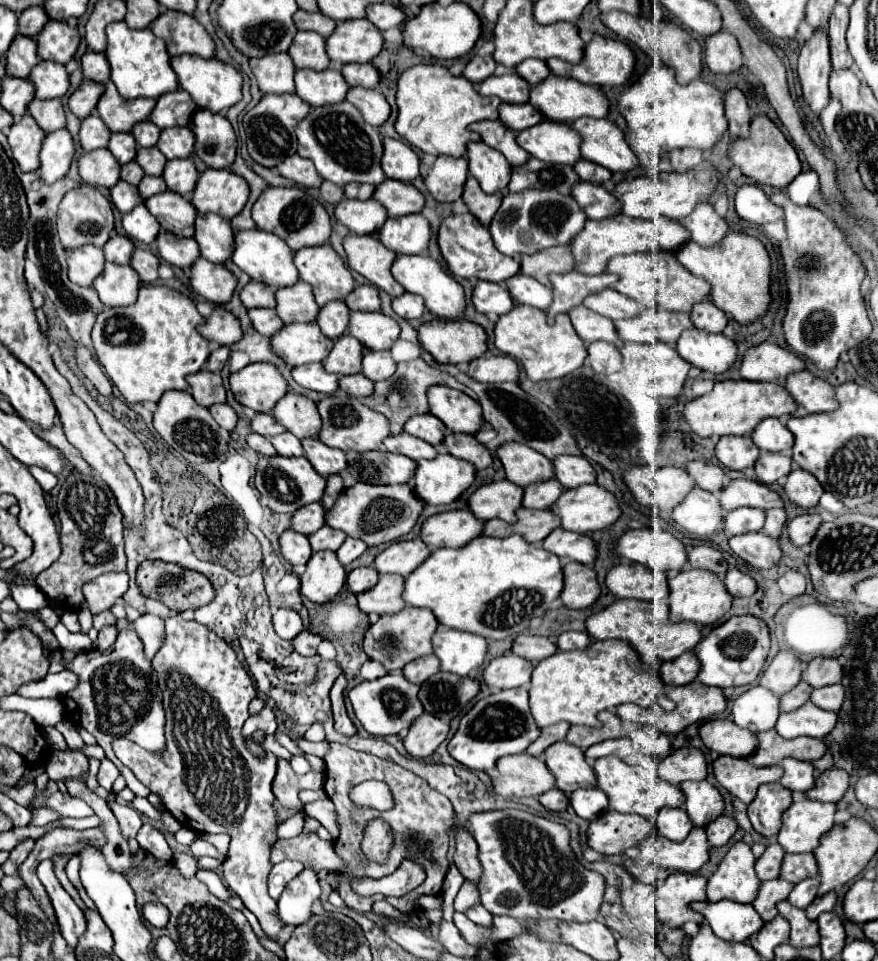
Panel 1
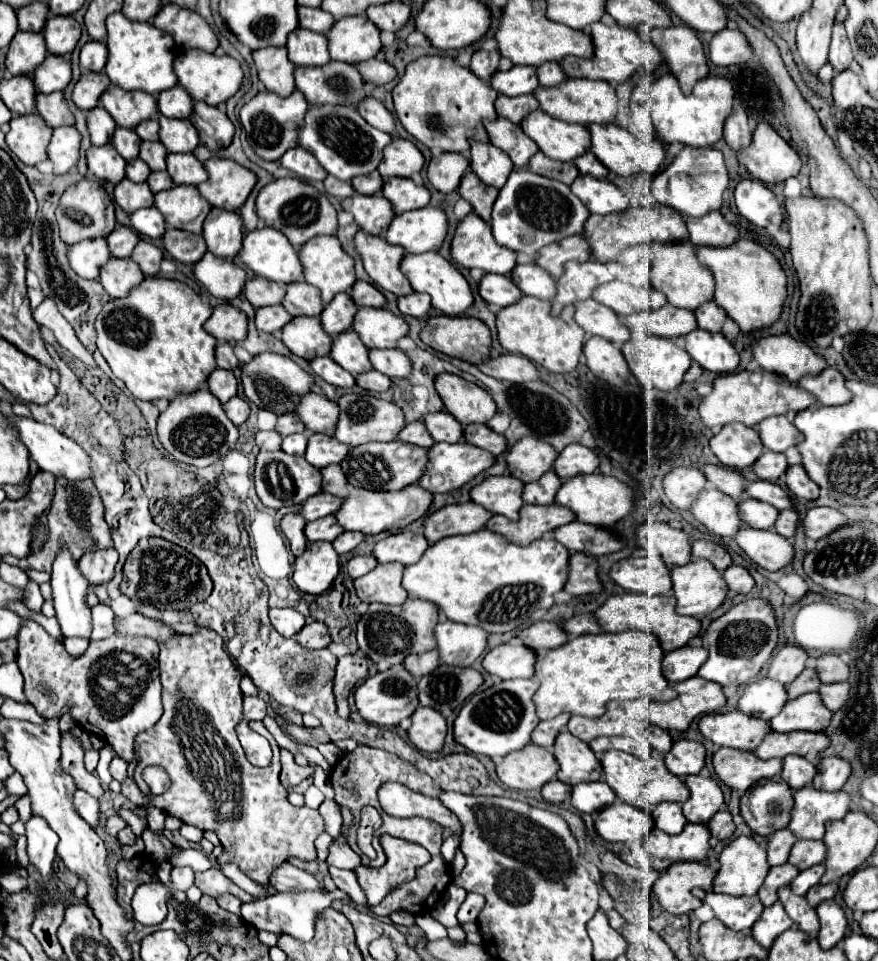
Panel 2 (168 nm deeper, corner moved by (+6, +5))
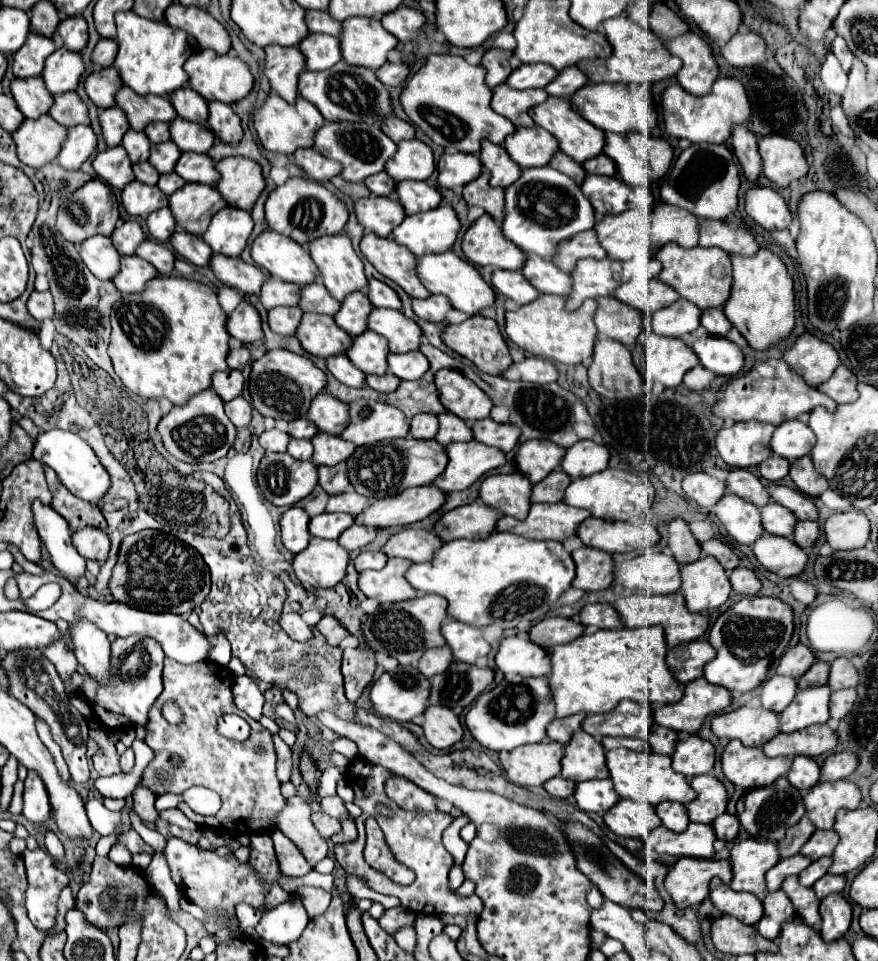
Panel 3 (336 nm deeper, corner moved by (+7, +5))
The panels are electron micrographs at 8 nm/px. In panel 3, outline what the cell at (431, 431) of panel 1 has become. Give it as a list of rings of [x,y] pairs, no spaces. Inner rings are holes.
[[[444,412],[444,414],[438,414],[438,422],[440,422],[440,430],[436,434],[438,444],[446,446],[446,444],[452,444],[452,442],[472,440],[470,426],[464,420],[460,420],[458,416],[454,416],[450,412]]]

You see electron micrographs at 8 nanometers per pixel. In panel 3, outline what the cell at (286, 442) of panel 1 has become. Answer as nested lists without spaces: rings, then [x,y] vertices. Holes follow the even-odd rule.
[[[292,438],[290,444],[288,444],[288,454],[298,458],[298,460],[310,460],[312,452],[314,452],[314,448],[312,448],[310,440],[296,440],[296,438]]]

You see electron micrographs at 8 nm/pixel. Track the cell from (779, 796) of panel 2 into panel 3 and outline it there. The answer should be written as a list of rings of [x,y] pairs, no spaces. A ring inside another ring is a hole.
[[[778,778],[774,784],[770,786],[762,786],[762,788],[754,788],[750,792],[746,792],[738,804],[738,820],[742,824],[742,828],[758,838],[758,836],[764,836],[764,838],[770,838],[774,842],[778,842],[786,828],[794,826],[802,816],[804,816],[804,808],[802,808],[802,796],[800,796],[800,790],[796,790],[794,786],[788,784],[786,778]]]

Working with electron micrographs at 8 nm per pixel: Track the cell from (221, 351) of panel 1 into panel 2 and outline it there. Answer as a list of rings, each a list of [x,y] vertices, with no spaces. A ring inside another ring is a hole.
[[[227,342],[217,344],[217,366],[225,368],[225,370],[235,370],[239,366],[239,360],[237,360],[231,344],[227,344]]]

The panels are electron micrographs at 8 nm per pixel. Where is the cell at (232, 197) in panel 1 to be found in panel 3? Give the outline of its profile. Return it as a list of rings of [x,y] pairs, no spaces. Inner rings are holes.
[[[244,156],[224,158],[216,164],[220,180],[214,186],[228,206],[252,210],[258,194],[264,190],[262,168]]]

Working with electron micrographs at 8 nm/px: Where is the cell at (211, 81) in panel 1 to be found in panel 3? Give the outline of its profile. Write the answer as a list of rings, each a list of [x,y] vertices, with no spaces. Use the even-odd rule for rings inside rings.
[[[198,50],[194,52],[186,64],[184,70],[188,72],[188,84],[192,90],[196,90],[206,102],[226,102],[226,104],[234,104],[238,100],[242,100],[244,96],[248,96],[248,92],[252,90],[254,78],[248,70],[248,64],[242,62],[238,56],[234,54],[216,54],[214,50]]]

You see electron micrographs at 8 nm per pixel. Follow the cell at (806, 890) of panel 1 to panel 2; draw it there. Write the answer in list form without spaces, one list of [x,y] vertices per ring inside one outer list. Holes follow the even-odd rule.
[[[821,862],[821,864],[815,864],[815,866],[811,866],[811,868],[803,870],[803,872],[799,872],[799,876],[789,884],[789,886],[791,886],[791,890],[793,890],[793,894],[799,894],[799,896],[807,894],[807,890],[809,890],[811,886],[819,884],[819,880],[821,880],[823,872],[825,872],[823,862]]]

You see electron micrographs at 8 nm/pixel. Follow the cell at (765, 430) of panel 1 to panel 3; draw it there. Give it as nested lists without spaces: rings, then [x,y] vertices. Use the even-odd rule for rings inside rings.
[[[788,420],[776,426],[770,446],[774,454],[784,456],[788,460],[796,460],[808,454],[814,446],[814,432],[810,432],[810,428],[800,420]]]

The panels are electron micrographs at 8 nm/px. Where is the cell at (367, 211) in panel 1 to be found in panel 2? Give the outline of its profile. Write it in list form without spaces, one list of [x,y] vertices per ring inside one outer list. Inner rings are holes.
[[[353,194],[351,198],[345,198],[341,206],[355,216],[355,222],[367,234],[383,236],[383,232],[387,232],[387,224],[391,224],[391,220],[395,218],[395,212],[391,212],[391,204],[383,200],[383,194]]]

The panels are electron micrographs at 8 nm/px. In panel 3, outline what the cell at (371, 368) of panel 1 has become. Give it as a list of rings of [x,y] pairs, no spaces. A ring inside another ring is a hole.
[[[422,352],[388,354],[388,368],[400,380],[418,380],[428,370],[428,360]]]

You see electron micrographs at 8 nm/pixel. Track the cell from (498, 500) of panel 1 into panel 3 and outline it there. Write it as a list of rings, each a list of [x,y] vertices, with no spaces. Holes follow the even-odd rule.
[[[520,472],[492,474],[480,484],[480,500],[506,516],[524,520],[530,508],[530,480]]]

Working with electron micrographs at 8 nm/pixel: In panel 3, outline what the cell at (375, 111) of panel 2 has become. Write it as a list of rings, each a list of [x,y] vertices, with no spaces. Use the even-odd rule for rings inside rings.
[[[384,116],[380,128],[382,128],[382,132],[384,132],[388,138],[392,138],[394,142],[414,138],[414,126],[408,124],[406,120],[396,118],[396,116]]]

